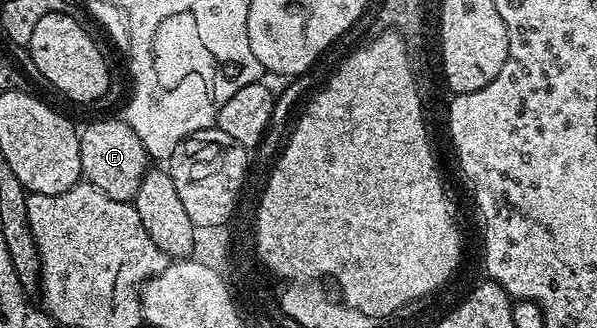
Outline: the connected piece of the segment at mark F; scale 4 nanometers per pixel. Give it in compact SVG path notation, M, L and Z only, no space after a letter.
M121 118L98 119L81 128L78 140L82 179L116 201L133 201L148 170L146 150L134 130Z

